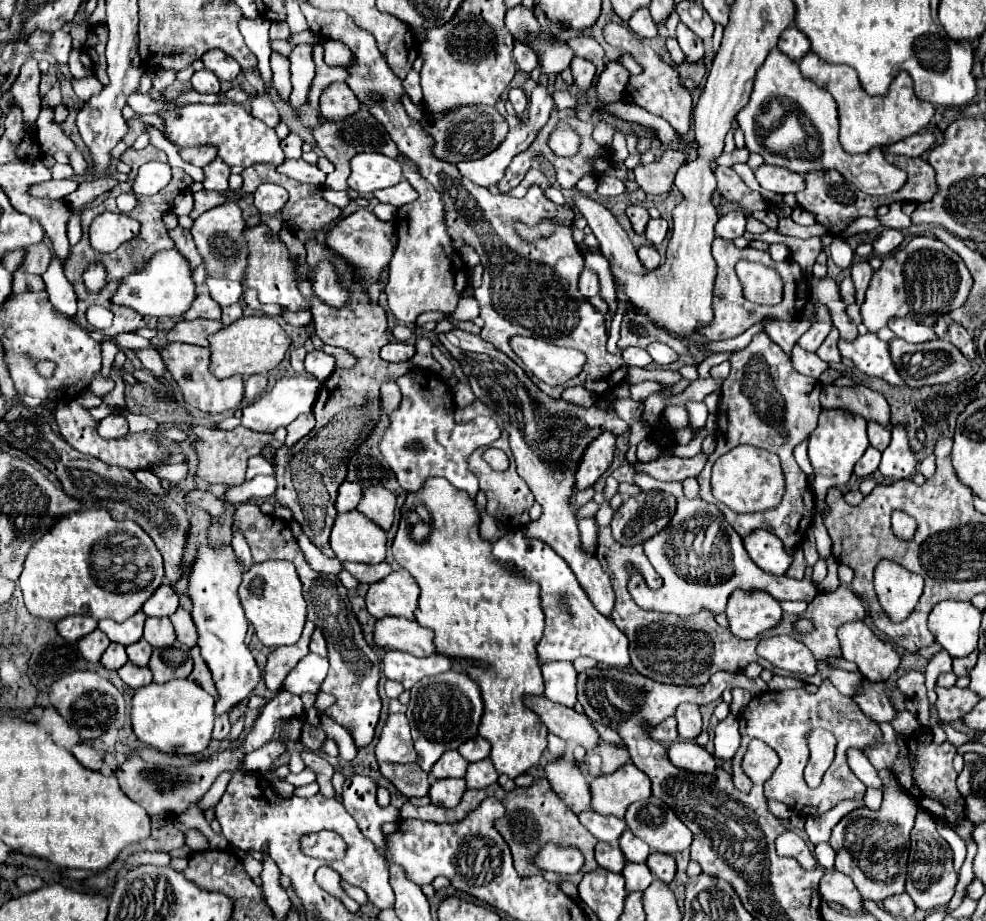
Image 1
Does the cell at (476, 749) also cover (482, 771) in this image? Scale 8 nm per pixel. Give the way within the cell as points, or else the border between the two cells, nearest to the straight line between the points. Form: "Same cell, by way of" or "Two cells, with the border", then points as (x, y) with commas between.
Two cells, with the border (469, 763), (476, 763), (477, 761), (482, 761), (483, 759), (489, 758)

